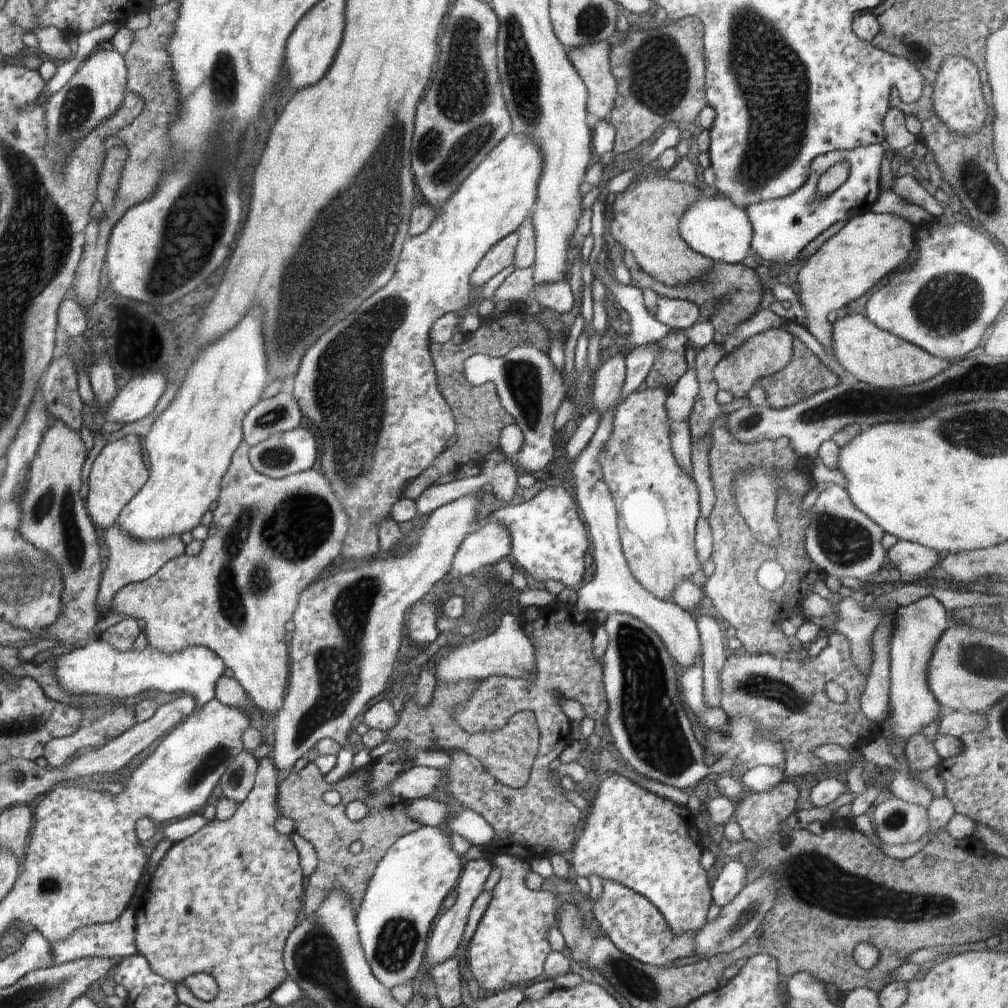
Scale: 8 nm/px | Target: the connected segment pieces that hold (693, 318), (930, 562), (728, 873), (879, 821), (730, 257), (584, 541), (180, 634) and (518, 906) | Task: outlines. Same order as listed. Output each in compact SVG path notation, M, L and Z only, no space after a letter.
M658 296L656 306L656 314L652 316L656 318L657 326L666 324L673 329L686 330L700 319L698 305L684 299Z
M900 539L887 550L887 555L891 560L890 566L912 576L928 573L938 564L940 557L934 549Z
M733 859L728 862L719 873L711 887L713 903L722 908L730 904L741 888L746 886L750 866L743 862Z
M894 795L871 810L869 816L881 845L916 842L930 828L927 808L918 804L908 804Z
M703 189L703 197L686 208L686 212L680 218L678 226L680 236L686 244L699 252L702 256L713 261L728 264L740 264L747 256L754 236L750 219L745 209L738 208L730 198L718 193L707 193Z
M549 486L534 498L518 505L498 508L490 516L480 520L482 526L500 522L512 540L512 554L516 567L538 582L558 580L567 588L576 588L582 582L588 567L591 541L587 525L582 520L572 493L562 486Z
M244 440L240 442L238 448L236 448L236 452L232 454L230 466L228 466L226 474L222 477L217 503L216 510L210 512L212 521L207 526L208 536L203 541L200 553L197 556L189 556L186 553L182 553L168 560L152 578L142 580L142 582L130 582L126 586L122 586L111 600L109 612L122 613L128 617L144 620L148 648L160 650L162 654L178 654L178 652L182 652L182 650L186 650L190 646L204 646L204 648L209 648L213 653L218 654L222 658L228 669L232 670L233 677L244 688L248 698L254 703L254 706L262 713L276 716L280 712L280 708L284 706L289 675L289 645L284 642L284 634L287 632L284 624L294 616L300 592L306 586L310 586L310 584L314 584L314 582L320 579L320 574L323 570L340 554L348 532L348 526L350 526L350 516L342 508L342 502L338 500L336 492L332 490L330 482L326 480L326 476L322 474L322 471L308 469L282 479L273 479L264 476L254 470L249 459L249 446Z
M501 853L494 855L491 864L500 870L496 873L499 879L476 932L469 939L467 965L480 988L498 993L540 978L546 956L552 951L548 932L556 923L557 906L556 896L551 891L528 890L524 878L534 868L534 862Z

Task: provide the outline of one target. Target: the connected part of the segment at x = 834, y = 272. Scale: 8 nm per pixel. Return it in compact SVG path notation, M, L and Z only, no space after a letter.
M864 212L864 214L848 220L838 233L828 238L812 256L801 262L802 268L798 272L798 282L801 290L801 306L804 314L806 314L805 327L832 356L835 356L834 348L832 348L833 325L826 319L828 318L828 312L838 310L838 308L858 300L874 284L877 284L890 272L896 270L908 258L910 252L914 250L915 228L916 226L896 213Z

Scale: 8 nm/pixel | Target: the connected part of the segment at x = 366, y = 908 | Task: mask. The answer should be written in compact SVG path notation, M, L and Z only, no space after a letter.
M422 825L401 836L378 862L368 882L355 922L364 958L376 980L388 990L417 983L425 963L430 924L462 874L460 855L452 850L450 835L445 827Z

